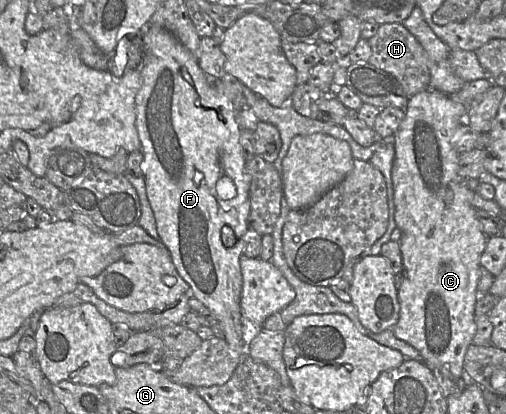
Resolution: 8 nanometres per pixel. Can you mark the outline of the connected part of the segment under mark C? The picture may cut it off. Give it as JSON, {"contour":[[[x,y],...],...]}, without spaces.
{"contour":[[[427,89],[411,96],[404,109],[405,118],[393,137],[395,157],[392,166],[394,190],[394,220],[402,231],[399,240],[402,272],[397,274],[399,319],[393,327],[395,336],[417,349],[432,370],[439,370],[451,379],[461,379],[464,358],[476,333],[475,304],[480,258],[488,236],[483,232],[470,203],[467,179],[459,174],[459,153],[453,146],[456,130],[466,121],[467,107],[451,96]]]}

